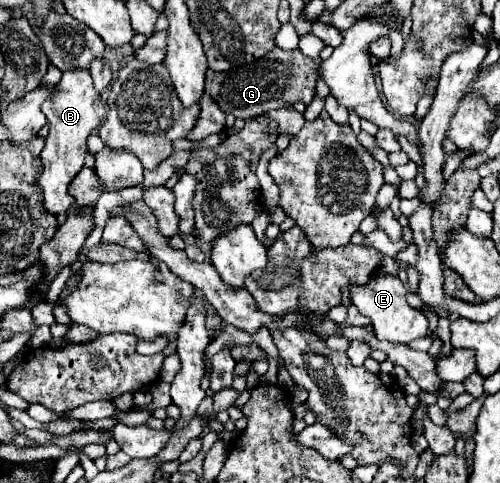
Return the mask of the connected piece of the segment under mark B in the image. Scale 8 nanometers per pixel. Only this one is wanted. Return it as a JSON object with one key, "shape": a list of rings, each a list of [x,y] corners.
{"shape":[[[74,69],[64,71],[60,83],[56,85],[56,91],[48,101],[42,103],[42,111],[48,117],[50,133],[46,137],[46,145],[40,153],[42,159],[42,173],[38,177],[42,195],[44,195],[44,207],[52,215],[62,215],[70,209],[74,203],[72,195],[68,193],[68,187],[72,179],[80,173],[84,167],[84,157],[88,153],[88,137],[94,129],[100,127],[106,115],[106,107],[102,103],[100,93],[94,89],[92,77],[88,69]]]}

